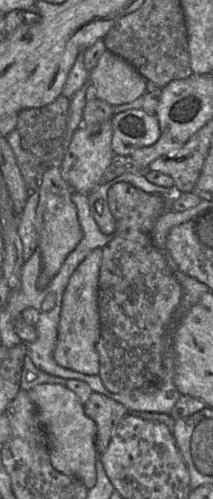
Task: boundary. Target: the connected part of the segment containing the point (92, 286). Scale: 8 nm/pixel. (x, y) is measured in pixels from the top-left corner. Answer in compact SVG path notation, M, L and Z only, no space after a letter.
M102 248L90 252L72 273L62 297L54 360L62 367L88 375L98 375L99 354L96 349L100 337L98 313L98 278Z

